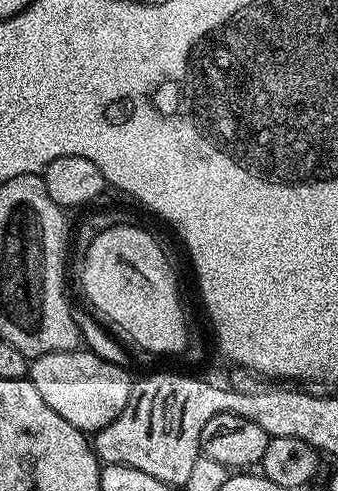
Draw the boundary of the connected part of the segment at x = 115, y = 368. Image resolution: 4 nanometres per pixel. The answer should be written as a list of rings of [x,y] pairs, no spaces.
[[[88,349],[45,353],[30,360],[29,378],[37,385],[37,393],[69,425],[84,433],[100,431],[122,413],[131,396],[133,375],[126,366],[103,360]]]

